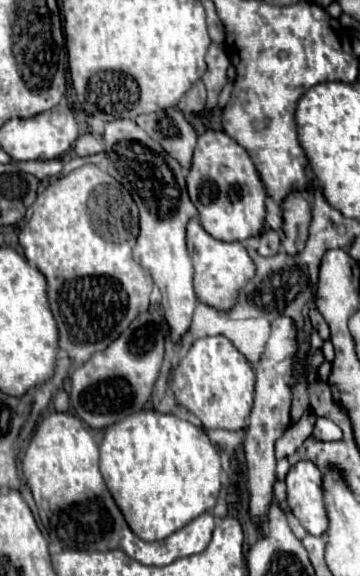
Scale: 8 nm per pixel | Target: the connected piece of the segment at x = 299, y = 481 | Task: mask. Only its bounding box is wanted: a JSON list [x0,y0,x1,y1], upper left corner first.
[285,461,329,535]

